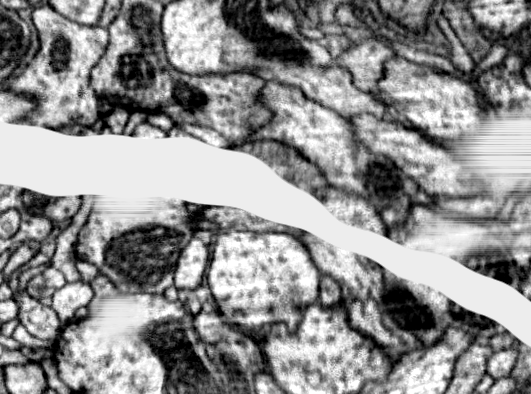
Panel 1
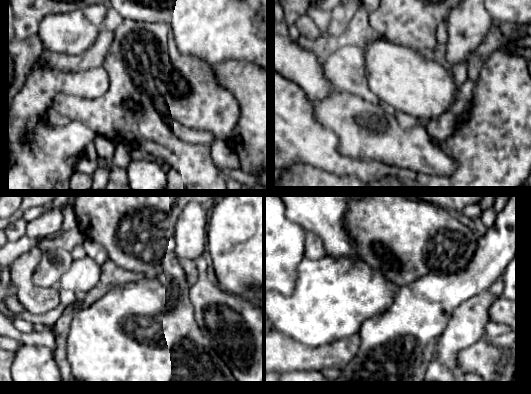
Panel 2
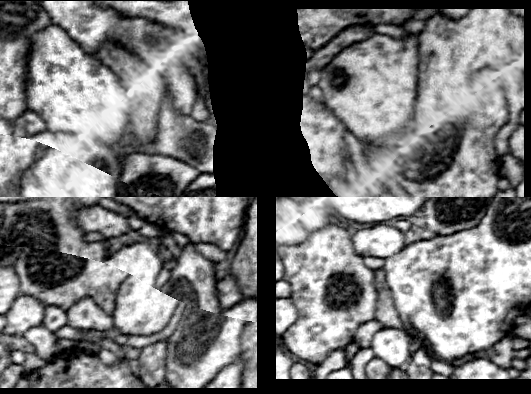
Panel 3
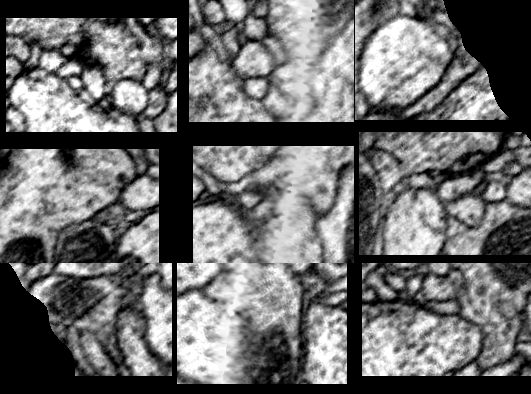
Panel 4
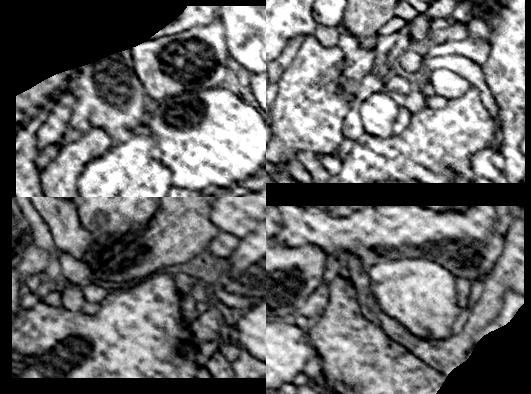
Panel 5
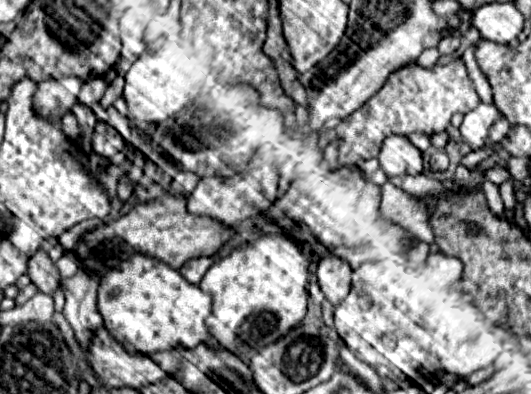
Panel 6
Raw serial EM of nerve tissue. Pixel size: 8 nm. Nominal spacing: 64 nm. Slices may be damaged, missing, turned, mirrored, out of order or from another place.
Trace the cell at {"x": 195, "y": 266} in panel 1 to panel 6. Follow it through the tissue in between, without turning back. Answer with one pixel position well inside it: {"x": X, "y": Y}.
{"x": 333, "y": 275}

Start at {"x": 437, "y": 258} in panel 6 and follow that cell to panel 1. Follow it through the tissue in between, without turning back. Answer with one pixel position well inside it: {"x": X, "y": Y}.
{"x": 73, "y": 296}

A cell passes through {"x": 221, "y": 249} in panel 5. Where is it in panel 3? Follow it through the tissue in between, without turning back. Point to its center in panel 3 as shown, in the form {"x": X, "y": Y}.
{"x": 229, "y": 293}

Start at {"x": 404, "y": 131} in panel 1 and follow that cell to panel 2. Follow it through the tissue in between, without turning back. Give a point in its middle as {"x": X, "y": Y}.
{"x": 366, "y": 132}

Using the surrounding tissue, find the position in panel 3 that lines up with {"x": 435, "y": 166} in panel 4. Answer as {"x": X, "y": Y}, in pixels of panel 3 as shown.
{"x": 104, "y": 359}

